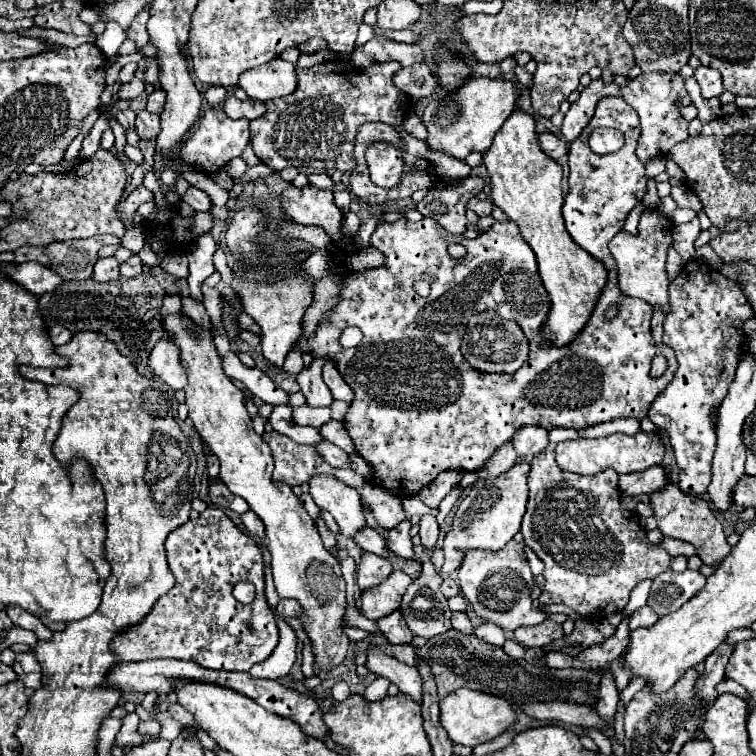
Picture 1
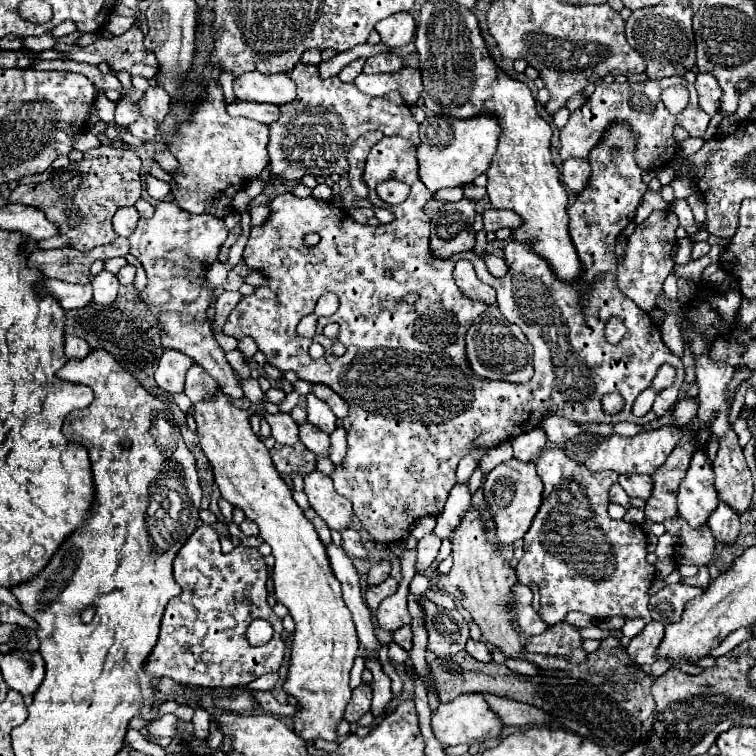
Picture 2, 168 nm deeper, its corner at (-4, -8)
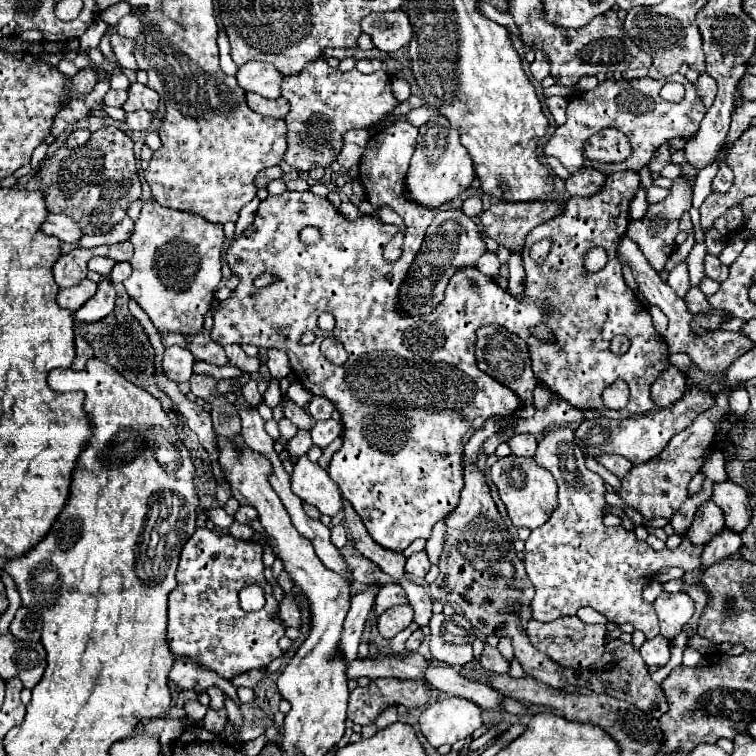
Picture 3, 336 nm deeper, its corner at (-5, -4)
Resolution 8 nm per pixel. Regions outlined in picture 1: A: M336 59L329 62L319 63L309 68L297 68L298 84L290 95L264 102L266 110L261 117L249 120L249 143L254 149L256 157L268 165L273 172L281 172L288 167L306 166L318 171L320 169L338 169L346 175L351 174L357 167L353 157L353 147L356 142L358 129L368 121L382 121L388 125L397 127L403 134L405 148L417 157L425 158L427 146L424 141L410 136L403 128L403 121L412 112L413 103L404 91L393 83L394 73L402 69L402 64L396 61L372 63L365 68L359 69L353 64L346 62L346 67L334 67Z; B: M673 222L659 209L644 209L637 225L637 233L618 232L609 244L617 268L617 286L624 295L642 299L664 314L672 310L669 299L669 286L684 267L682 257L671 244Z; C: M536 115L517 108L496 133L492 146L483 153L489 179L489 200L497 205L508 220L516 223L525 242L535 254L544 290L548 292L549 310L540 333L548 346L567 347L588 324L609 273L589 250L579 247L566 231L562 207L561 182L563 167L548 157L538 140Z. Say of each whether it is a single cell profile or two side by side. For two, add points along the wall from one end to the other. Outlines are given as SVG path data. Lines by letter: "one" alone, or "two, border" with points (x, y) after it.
A: one
B: two, border (670, 245), (666, 250), (665, 263), (665, 270), (670, 280)
C: one

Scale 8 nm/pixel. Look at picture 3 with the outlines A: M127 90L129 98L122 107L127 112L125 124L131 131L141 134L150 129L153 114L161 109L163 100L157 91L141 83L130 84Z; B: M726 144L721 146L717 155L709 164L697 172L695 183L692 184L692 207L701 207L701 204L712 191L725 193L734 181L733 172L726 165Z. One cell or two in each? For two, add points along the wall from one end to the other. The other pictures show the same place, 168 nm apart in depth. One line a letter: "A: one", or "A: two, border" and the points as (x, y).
A: two, border (127, 112), (144, 109), (152, 114)
B: two, border (724, 158), (718, 164), (716, 175), (711, 180), (710, 188), (712, 190)

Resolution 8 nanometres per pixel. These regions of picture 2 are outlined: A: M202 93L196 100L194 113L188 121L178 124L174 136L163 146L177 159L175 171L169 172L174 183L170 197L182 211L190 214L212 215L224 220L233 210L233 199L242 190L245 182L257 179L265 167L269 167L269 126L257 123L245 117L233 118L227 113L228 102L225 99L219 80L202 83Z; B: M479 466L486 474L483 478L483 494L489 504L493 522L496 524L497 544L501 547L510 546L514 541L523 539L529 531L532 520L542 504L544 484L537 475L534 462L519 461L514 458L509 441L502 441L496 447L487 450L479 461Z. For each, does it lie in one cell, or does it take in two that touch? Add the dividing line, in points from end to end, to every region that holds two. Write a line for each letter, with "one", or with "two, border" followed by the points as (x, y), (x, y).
A: one
B: two, border (513, 456), (500, 462), (486, 474)

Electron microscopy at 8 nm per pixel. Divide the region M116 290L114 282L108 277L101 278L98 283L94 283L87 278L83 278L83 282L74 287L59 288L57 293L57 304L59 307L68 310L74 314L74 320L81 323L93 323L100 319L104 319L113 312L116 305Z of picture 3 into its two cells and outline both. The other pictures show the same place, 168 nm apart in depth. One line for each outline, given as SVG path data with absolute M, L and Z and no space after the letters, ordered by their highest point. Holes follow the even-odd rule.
M87 278L74 287L59 288L57 293L57 304L59 307L72 312L79 311L81 307L96 293L97 284Z
M108 277L101 278L97 283L96 293L75 312L74 320L81 323L93 323L104 319L113 312L116 305L116 290L114 282Z

